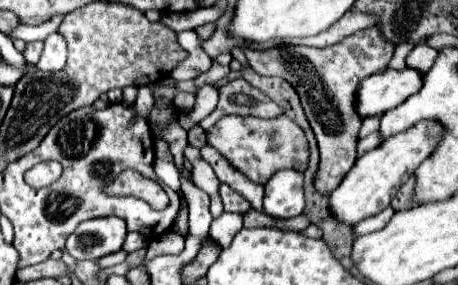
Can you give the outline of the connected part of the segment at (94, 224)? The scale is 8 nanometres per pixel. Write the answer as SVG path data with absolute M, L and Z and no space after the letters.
M117 216L87 220L67 238L67 252L75 260L99 260L121 250L125 234L125 220Z

